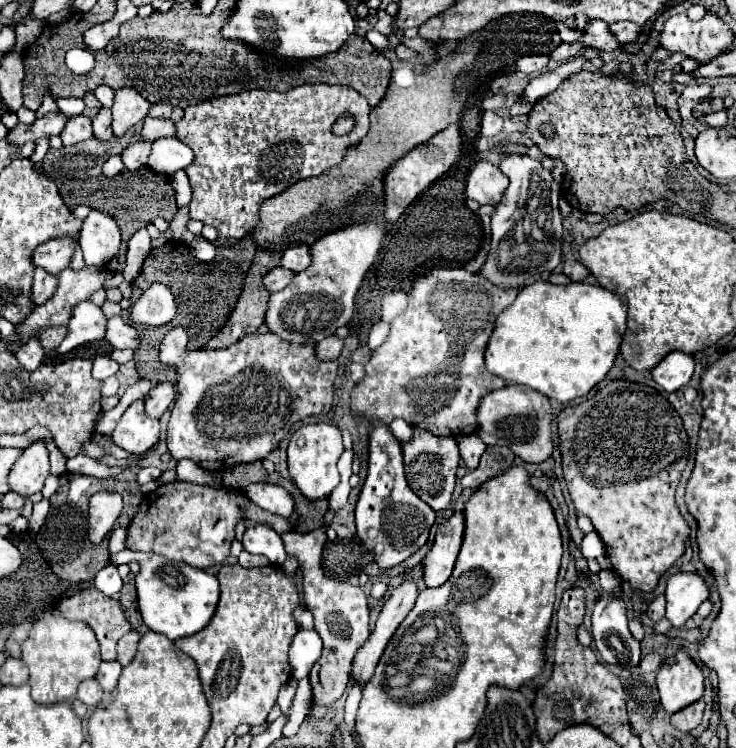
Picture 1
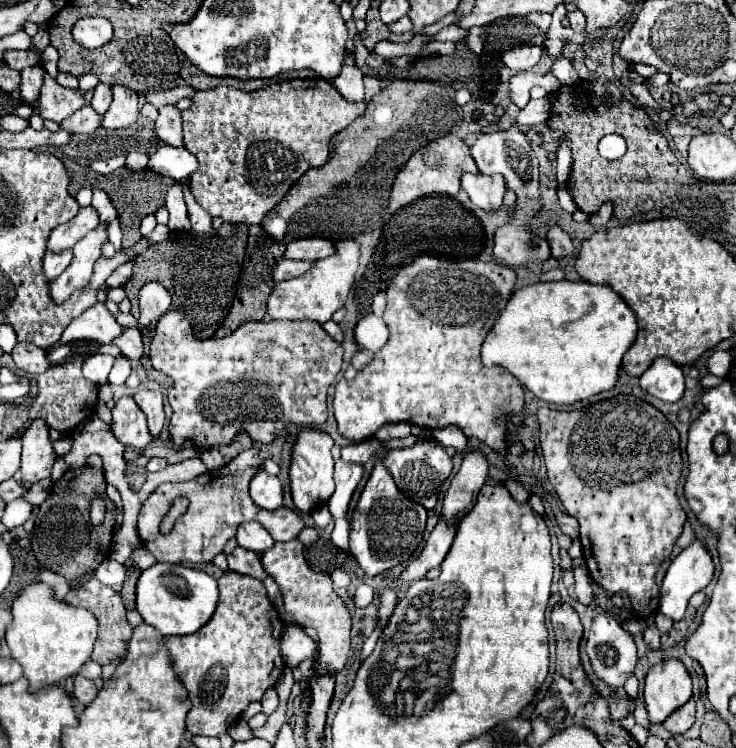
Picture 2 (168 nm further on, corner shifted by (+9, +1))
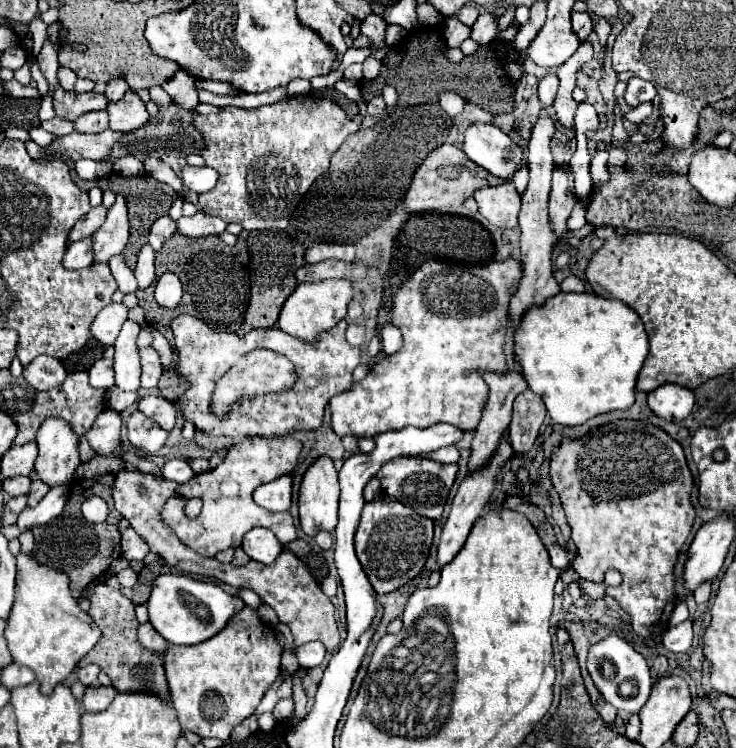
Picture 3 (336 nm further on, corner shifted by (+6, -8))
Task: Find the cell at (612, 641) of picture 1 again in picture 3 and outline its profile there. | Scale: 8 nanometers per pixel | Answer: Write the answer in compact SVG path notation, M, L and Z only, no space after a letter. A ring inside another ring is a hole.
M611 635L589 649L587 669L595 687L603 695L603 699L611 703L613 707L629 711L629 713L637 713L645 705L653 687L649 665L643 659L643 655L639 655L627 641L623 641L617 635Z

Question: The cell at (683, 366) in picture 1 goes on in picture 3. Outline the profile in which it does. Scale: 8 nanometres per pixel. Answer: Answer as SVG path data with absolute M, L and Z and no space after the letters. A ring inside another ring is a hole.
M661 385L659 389L647 395L647 401L649 409L657 417L681 423L691 413L695 405L695 395L693 391L679 385Z

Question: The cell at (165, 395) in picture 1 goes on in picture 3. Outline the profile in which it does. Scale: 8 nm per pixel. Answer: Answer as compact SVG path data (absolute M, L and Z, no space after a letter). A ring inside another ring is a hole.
M147 395L139 401L139 411L147 417L155 419L165 431L171 431L177 421L177 409L173 401L161 397L161 395Z

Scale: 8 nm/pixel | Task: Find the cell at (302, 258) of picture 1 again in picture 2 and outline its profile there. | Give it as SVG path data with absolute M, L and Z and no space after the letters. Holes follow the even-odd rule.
M302 238L302 240L294 240L286 246L284 258L288 260L320 260L326 256L334 254L334 244L330 240L324 238Z

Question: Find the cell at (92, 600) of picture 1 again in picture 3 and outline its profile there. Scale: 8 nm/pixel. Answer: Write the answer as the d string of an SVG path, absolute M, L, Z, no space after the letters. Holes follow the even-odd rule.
M99 583L91 595L91 609L89 609L91 619L97 623L101 629L101 639L97 641L97 647L89 651L77 667L85 667L89 663L97 663L101 671L105 671L111 677L111 683L117 691L129 693L129 691L145 691L155 697L161 697L163 703L171 703L169 689L167 689L167 679L165 679L165 669L163 669L163 657L165 653L149 651L141 647L137 639L137 619L133 611L133 603L129 597L125 597L119 589L113 589L105 583Z

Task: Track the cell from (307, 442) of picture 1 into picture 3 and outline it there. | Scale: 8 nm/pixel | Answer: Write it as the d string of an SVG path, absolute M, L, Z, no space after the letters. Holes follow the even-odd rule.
M319 457L305 473L299 489L299 521L307 537L315 537L317 531L333 533L337 525L337 507L339 507L339 481L337 469L329 457Z

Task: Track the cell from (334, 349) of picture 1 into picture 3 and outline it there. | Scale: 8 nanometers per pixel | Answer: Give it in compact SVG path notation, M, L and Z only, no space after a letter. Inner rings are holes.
M349 323L345 335L347 335L347 341L349 341L353 347L359 347L359 345L363 345L363 341L365 341L365 327L363 327L363 325L357 325L357 323Z

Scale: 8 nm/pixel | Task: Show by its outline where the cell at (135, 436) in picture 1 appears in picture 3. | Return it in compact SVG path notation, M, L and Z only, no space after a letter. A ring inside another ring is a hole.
M135 411L127 421L129 441L145 455L155 455L167 441L167 431L161 429L153 419L147 419L141 411Z

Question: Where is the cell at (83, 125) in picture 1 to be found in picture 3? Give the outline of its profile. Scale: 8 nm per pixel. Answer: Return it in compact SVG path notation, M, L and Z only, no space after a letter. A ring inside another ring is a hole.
M87 111L75 121L79 133L101 133L107 129L107 111Z

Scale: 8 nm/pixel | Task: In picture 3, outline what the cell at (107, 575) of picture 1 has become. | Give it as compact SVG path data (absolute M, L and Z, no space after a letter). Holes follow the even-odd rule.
M127 567L127 569L123 569L121 573L117 573L117 579L119 579L119 583L121 583L125 589L131 589L131 587L137 583L137 573L135 573L131 567Z

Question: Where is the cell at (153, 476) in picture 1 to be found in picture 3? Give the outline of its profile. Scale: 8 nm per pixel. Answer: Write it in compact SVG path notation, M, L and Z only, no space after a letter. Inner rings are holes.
M169 459L161 469L167 479L177 481L177 483L185 483L187 479L191 479L195 475L187 459Z

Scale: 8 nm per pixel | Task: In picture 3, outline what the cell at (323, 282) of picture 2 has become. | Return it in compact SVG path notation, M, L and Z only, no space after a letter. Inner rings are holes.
M327 279L327 281L319 281L319 283L299 283L297 289L285 301L277 323L285 333L297 337L299 341L315 343L323 331L333 329L341 319L345 319L349 299L351 299L351 283L347 279Z

